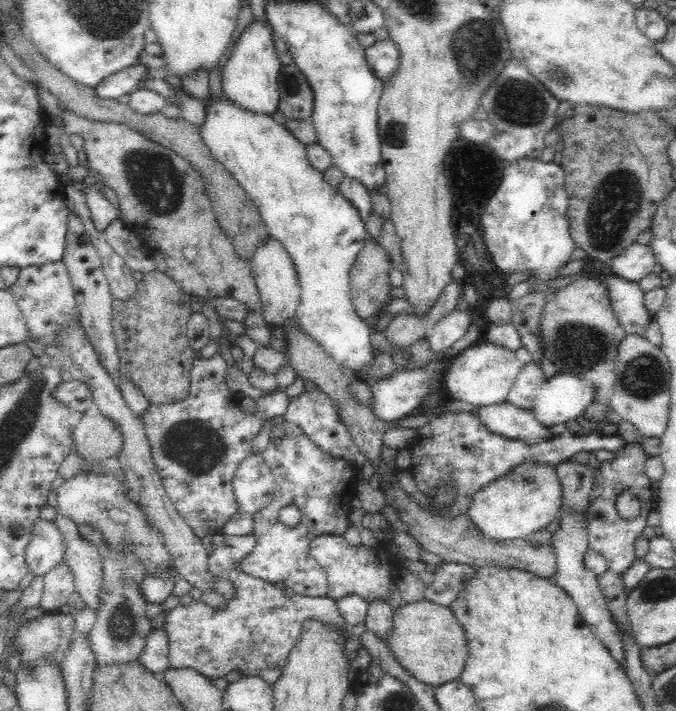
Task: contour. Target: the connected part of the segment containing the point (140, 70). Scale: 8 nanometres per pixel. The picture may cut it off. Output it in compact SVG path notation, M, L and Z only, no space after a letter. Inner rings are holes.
M140 62L134 67L123 69L120 73L107 76L100 84L93 89L100 98L117 99L126 93L131 93L136 89L136 84L147 72L146 66Z

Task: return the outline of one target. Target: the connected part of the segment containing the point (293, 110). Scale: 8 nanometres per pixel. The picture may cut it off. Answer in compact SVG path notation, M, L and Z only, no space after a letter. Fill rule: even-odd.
M296 64L283 66L278 77L279 103L277 108L287 119L310 120L313 111L313 92L307 78Z

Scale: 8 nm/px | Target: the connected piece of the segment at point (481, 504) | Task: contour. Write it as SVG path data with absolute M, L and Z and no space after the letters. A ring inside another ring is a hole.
M526 461L475 492L466 513L488 538L501 541L524 539L532 532L544 529L556 518L560 508L563 508L562 493L554 465Z

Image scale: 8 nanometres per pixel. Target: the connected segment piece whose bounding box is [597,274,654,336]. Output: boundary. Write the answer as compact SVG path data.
M600 274L597 280L606 287L612 311L625 333L645 336L654 316L644 305L645 293L639 285L612 274Z

